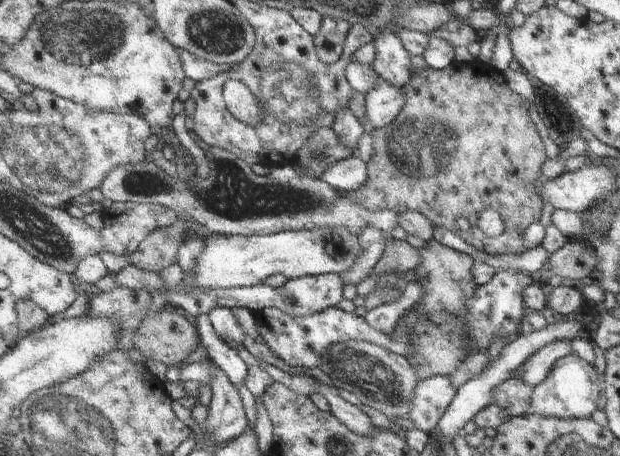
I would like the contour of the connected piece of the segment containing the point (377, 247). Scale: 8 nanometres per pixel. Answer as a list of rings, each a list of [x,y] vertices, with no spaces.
[[[368,225],[363,230],[360,237],[364,254],[357,260],[355,267],[350,272],[340,274],[345,284],[352,283],[356,286],[372,274],[372,270],[376,268],[388,246],[386,235],[388,233],[375,226]]]

